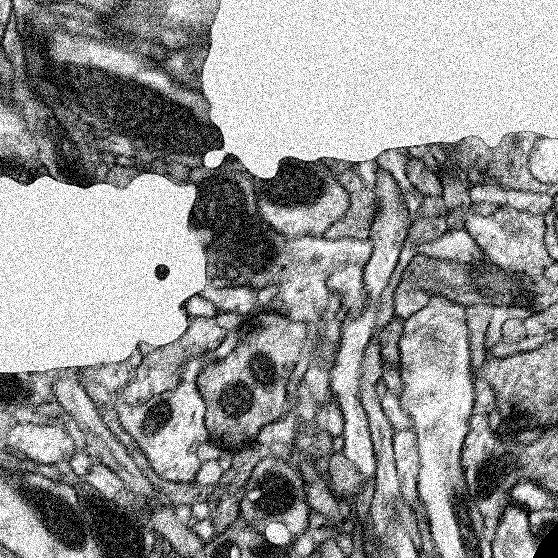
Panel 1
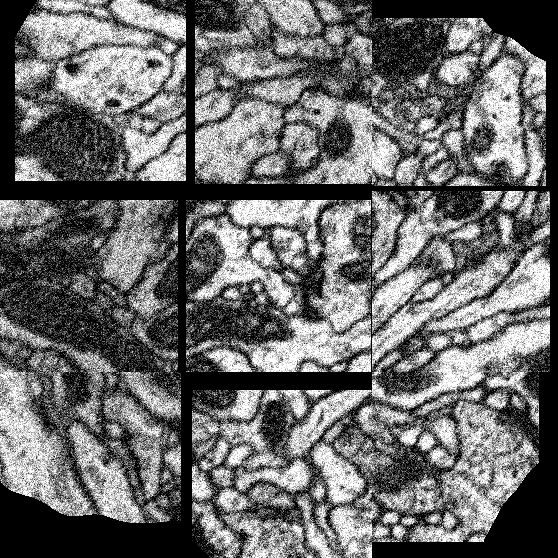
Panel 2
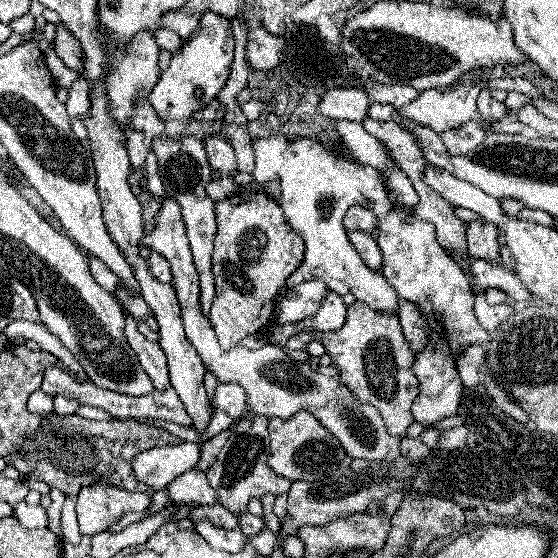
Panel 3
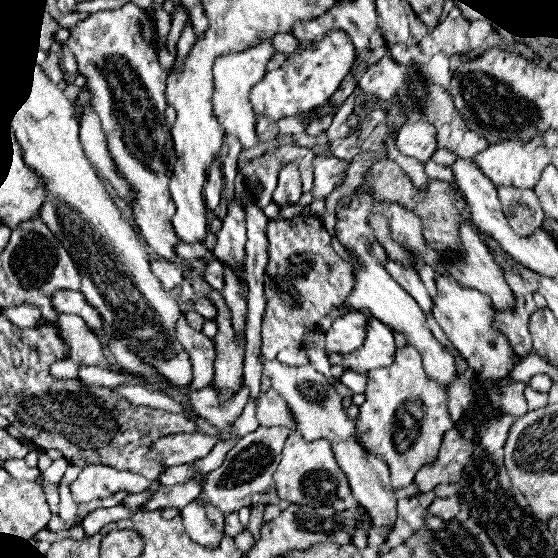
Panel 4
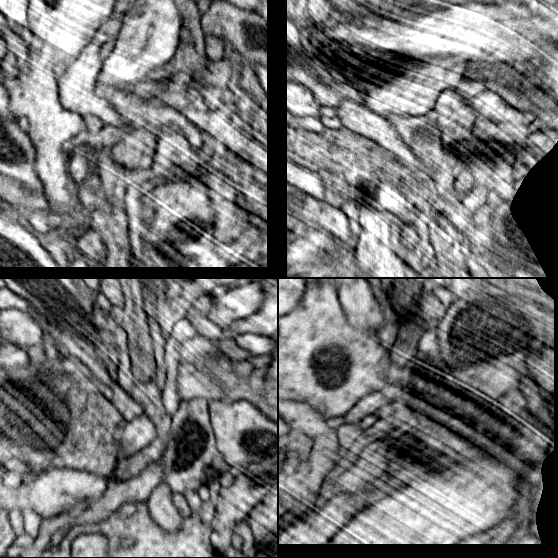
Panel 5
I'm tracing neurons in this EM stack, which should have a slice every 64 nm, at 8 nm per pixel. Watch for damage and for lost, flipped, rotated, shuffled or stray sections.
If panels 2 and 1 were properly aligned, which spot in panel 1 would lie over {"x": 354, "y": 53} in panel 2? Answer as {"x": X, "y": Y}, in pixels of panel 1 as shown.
{"x": 104, "y": 470}

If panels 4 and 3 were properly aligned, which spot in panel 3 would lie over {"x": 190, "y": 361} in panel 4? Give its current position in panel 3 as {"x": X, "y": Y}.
{"x": 148, "y": 374}

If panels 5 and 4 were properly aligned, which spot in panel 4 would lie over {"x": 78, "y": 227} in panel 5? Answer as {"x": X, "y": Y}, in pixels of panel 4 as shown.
{"x": 197, "y": 258}

